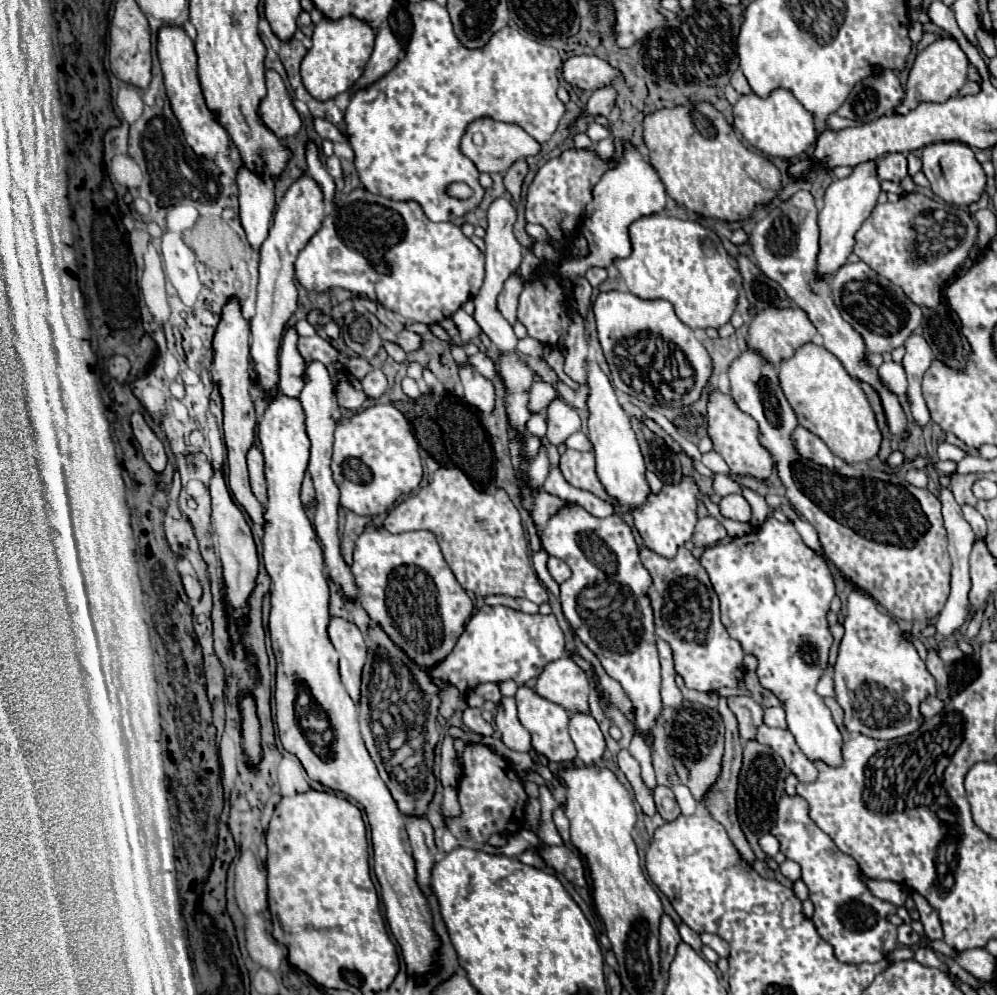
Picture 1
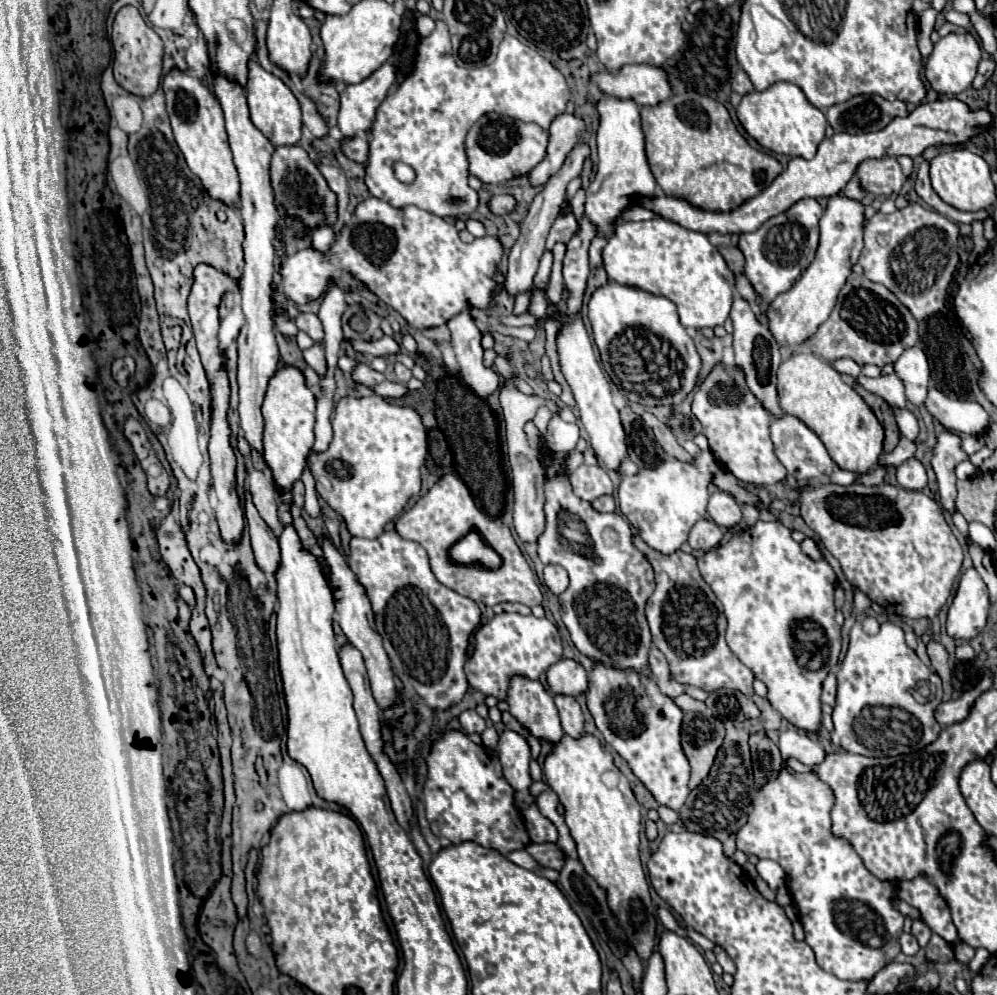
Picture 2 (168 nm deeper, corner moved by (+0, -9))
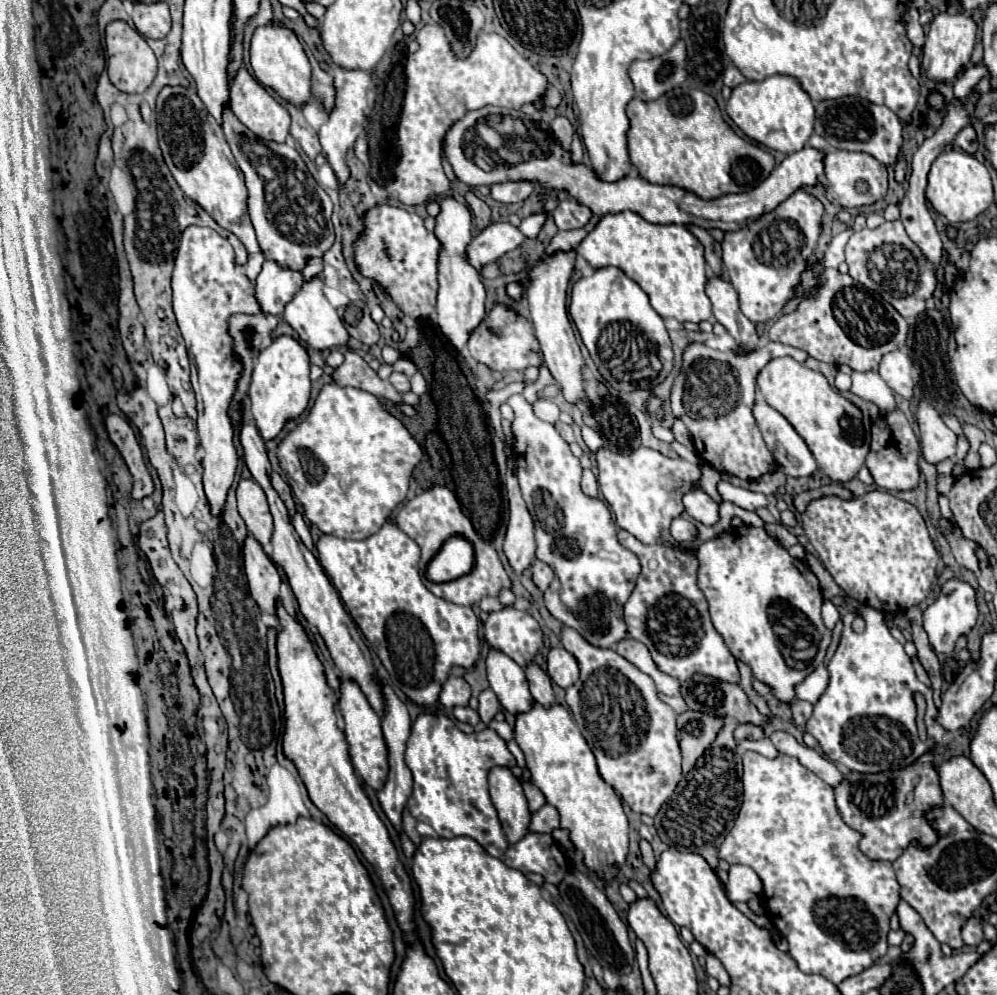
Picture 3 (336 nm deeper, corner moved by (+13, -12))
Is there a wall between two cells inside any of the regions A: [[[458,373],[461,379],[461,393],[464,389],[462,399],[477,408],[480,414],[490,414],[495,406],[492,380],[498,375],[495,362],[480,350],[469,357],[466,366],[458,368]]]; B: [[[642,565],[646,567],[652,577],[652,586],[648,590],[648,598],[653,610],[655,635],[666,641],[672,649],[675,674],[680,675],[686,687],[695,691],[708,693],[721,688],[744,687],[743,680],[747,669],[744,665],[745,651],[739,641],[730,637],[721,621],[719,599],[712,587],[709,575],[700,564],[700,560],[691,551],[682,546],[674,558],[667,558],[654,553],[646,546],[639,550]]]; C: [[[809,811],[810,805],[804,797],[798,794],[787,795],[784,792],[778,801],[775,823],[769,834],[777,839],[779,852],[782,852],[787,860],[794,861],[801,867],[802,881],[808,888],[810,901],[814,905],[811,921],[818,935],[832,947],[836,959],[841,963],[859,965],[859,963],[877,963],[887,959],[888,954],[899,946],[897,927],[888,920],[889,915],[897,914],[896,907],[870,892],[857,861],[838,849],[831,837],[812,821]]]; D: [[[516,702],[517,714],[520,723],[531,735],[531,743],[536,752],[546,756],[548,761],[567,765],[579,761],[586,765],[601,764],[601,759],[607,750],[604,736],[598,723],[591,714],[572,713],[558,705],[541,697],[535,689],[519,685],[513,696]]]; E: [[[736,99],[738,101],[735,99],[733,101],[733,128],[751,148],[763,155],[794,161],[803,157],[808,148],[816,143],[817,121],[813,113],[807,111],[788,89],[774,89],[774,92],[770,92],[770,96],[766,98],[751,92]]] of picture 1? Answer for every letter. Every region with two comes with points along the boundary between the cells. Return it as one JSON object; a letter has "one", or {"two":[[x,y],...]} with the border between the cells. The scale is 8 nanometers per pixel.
{"A":{"two":[[468,363],[483,376],[487,376],[491,380]]},"B":"one","C":"one","D":{"two":[[569,714],[568,731],[575,747],[577,760]]},"E":"one"}

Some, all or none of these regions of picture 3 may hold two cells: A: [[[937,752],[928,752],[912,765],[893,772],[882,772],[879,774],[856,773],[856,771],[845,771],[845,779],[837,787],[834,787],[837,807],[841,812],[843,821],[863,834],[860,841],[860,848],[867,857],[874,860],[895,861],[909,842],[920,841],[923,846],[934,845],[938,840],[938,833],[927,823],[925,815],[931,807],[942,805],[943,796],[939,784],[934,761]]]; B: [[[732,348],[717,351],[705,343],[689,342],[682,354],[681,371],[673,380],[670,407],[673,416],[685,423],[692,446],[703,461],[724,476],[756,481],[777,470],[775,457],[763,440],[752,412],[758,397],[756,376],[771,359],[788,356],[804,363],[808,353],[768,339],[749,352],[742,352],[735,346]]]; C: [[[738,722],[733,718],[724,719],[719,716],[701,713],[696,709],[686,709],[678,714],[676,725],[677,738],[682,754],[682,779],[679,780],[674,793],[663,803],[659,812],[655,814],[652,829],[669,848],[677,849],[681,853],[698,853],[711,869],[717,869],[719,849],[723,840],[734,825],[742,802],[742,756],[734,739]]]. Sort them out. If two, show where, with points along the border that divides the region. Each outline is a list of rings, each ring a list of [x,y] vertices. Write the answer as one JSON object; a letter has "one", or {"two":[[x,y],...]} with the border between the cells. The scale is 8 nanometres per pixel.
{"A":"one","B":"one","C":{"two":[[725,719],[723,726],[714,739],[683,775]]}}

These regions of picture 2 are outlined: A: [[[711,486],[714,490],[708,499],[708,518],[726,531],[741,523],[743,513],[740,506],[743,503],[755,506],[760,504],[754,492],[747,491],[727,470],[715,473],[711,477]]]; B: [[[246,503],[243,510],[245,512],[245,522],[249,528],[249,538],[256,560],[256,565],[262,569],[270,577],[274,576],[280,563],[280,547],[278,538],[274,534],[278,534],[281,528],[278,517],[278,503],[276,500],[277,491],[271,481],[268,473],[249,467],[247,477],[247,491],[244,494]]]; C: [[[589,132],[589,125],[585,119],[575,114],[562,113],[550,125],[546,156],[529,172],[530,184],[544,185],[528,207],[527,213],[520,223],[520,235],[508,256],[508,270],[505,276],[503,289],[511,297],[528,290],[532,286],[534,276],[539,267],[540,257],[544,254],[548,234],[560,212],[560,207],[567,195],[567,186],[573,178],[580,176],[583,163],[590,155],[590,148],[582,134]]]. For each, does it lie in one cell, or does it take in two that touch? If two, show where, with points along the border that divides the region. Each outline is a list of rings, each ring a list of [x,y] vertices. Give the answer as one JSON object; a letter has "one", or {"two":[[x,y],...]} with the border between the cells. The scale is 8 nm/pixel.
{"A":{"two":[[714,489],[726,491],[741,504]]},"B":{"two":[[247,491],[251,496],[257,513],[274,533]]},"C":{"two":[[583,140],[567,154],[559,168],[544,185]]}}

